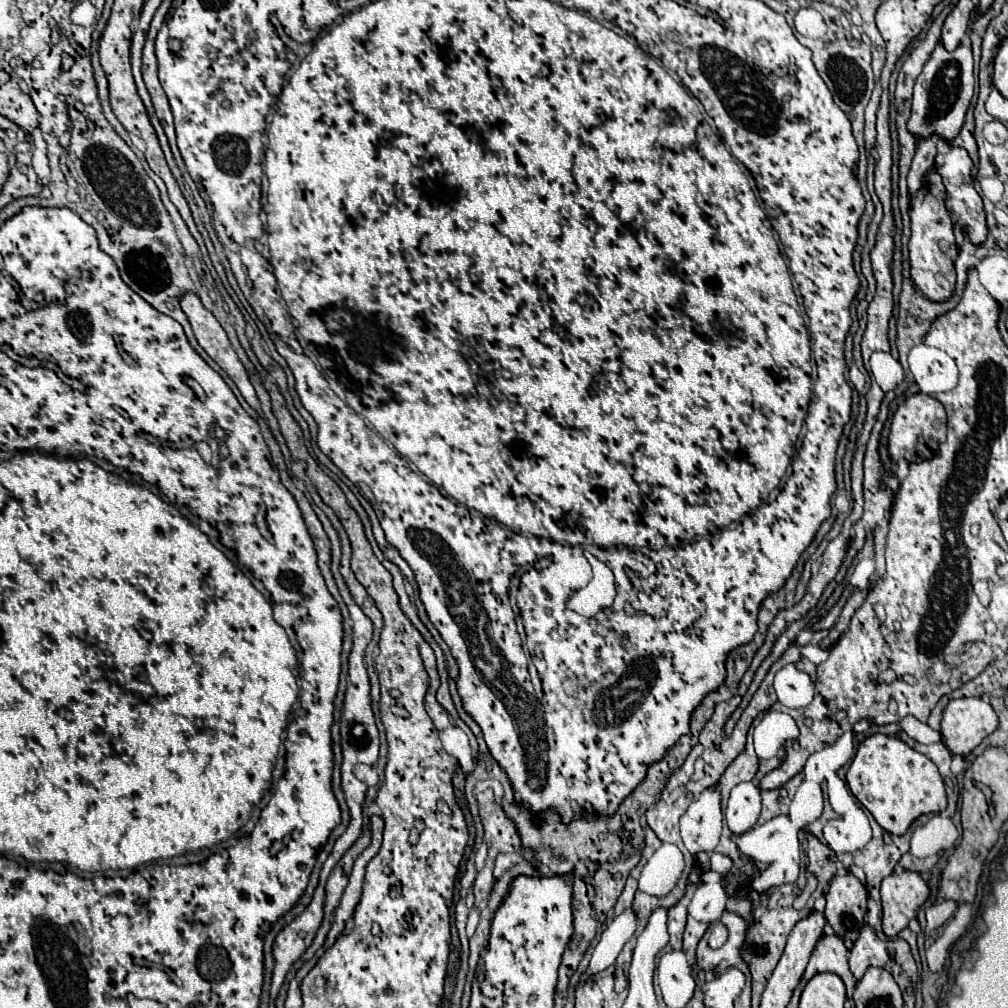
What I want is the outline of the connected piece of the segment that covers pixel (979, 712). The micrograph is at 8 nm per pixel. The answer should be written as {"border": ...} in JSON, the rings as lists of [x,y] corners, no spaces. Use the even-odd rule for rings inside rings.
{"border":[[[983,698],[951,700],[941,718],[941,738],[951,754],[967,756],[997,728],[997,716]]]}

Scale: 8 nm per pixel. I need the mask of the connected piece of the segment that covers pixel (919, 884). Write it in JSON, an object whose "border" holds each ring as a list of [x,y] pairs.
{"border":[[[901,870],[889,874],[881,884],[883,904],[883,932],[887,938],[895,938],[909,920],[917,916],[921,904],[929,898],[929,888],[917,872]]]}

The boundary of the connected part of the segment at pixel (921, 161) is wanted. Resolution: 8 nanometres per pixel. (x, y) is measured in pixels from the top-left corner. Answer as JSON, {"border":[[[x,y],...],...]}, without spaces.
{"border":[[[931,134],[927,138],[919,138],[919,142],[917,142],[917,152],[915,152],[913,166],[911,166],[911,172],[909,172],[909,178],[907,178],[911,196],[921,188],[923,174],[935,164],[937,142],[939,142],[939,136],[937,134]]]}

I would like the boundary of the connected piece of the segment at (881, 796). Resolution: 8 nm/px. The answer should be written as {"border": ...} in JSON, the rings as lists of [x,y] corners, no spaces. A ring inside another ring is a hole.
{"border":[[[873,734],[867,736],[859,748],[855,758],[851,760],[851,766],[847,770],[847,786],[853,792],[853,796],[873,814],[873,818],[877,820],[877,824],[887,830],[889,834],[895,836],[903,836],[909,826],[913,824],[913,820],[917,820],[923,814],[939,814],[947,808],[947,796],[945,796],[945,786],[943,780],[939,776],[937,766],[923,754],[915,752],[913,748],[909,748],[903,740],[895,738],[895,736],[885,736],[885,734]]]}

